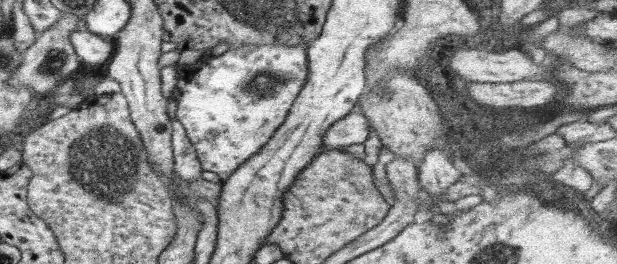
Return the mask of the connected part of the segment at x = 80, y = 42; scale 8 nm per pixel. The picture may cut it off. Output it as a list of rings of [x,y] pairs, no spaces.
[[[78,28],[69,33],[69,40],[82,63],[103,64],[110,60],[114,52],[113,41],[105,40],[89,31],[80,31]]]

